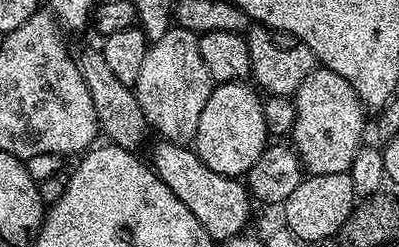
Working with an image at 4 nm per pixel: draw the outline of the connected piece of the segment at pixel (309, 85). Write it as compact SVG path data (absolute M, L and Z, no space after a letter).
M316 66L309 74L309 78L301 82L293 99L296 106L296 122L289 136L304 169L312 176L350 172L365 140L365 128L363 132L365 106L359 100L357 90L353 90L353 86L345 82L341 74Z

